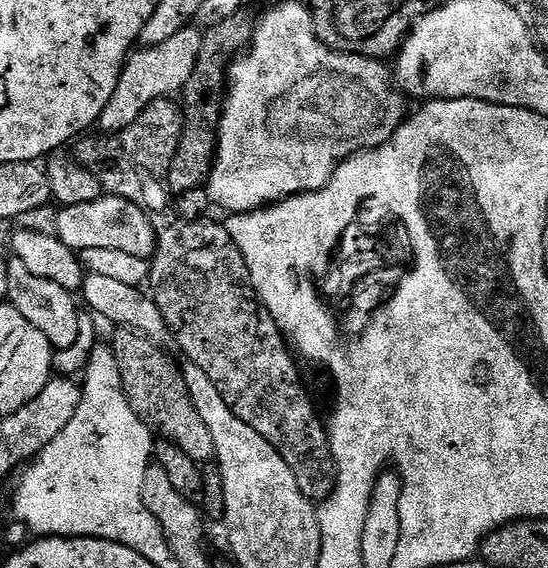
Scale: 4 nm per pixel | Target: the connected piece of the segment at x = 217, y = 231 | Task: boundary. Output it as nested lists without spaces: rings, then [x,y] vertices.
[[[174,211],[152,213],[149,219],[156,244],[150,261],[148,289],[156,307],[160,307],[160,315],[164,315],[166,326],[170,328],[173,344],[182,348],[189,364],[200,367],[200,371],[208,375],[230,410],[248,423],[256,435],[268,439],[268,443],[276,447],[280,459],[284,459],[292,475],[296,475],[296,487],[300,487],[302,494],[315,503],[322,502],[333,491],[335,484],[328,429],[324,421],[318,418],[302,386],[302,377],[294,362],[295,354],[287,338],[275,323],[274,316],[262,308],[249,282],[250,272],[244,263],[244,255],[228,235],[225,224],[217,225],[207,219],[183,221]]]

